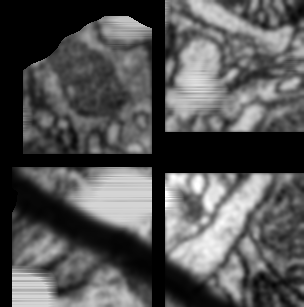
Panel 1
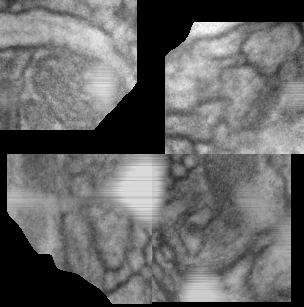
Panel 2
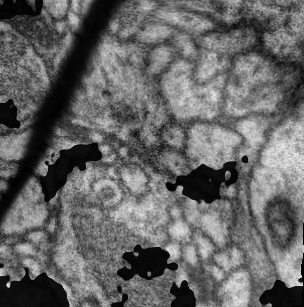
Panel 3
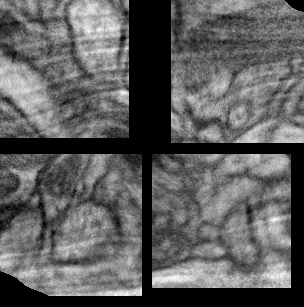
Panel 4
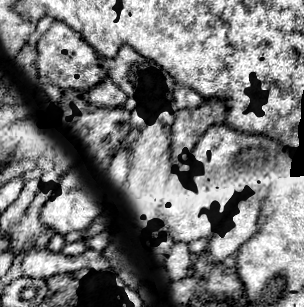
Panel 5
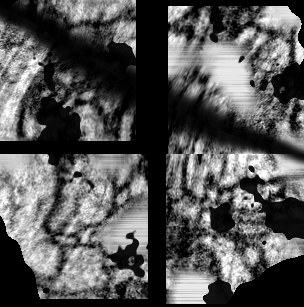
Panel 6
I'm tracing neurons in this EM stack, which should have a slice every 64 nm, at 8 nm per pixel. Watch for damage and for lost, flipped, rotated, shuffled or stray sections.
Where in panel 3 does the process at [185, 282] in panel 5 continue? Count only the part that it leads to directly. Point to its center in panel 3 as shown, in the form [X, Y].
[234, 258]

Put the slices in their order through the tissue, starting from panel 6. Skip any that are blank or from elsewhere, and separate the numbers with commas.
6, 5, 4, 3, 2, 1

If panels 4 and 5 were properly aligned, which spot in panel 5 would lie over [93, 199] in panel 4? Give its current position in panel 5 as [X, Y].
[65, 88]

